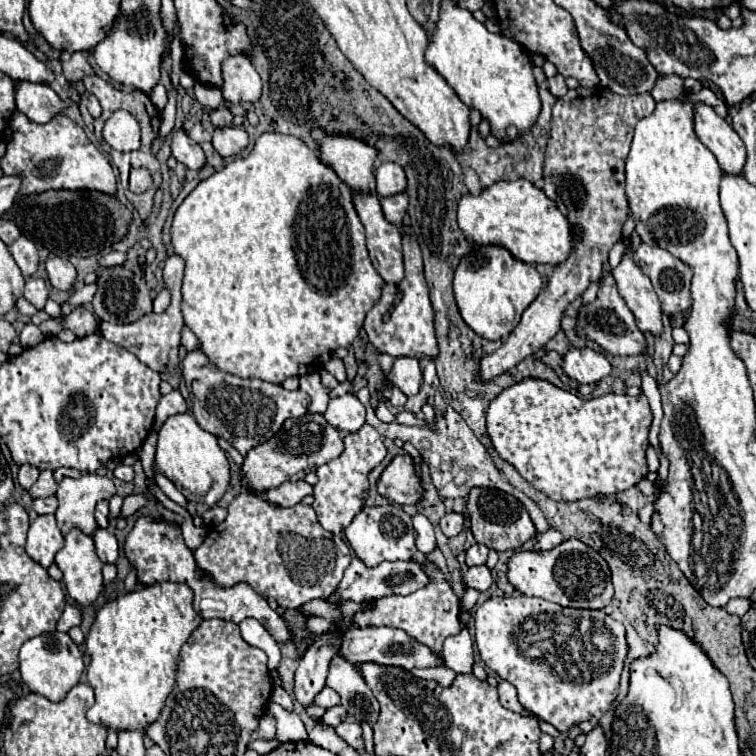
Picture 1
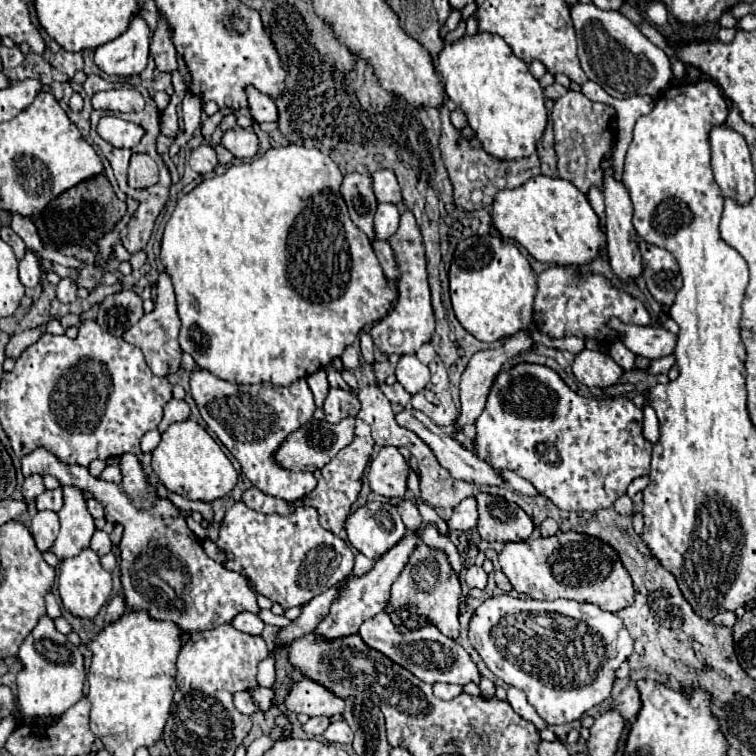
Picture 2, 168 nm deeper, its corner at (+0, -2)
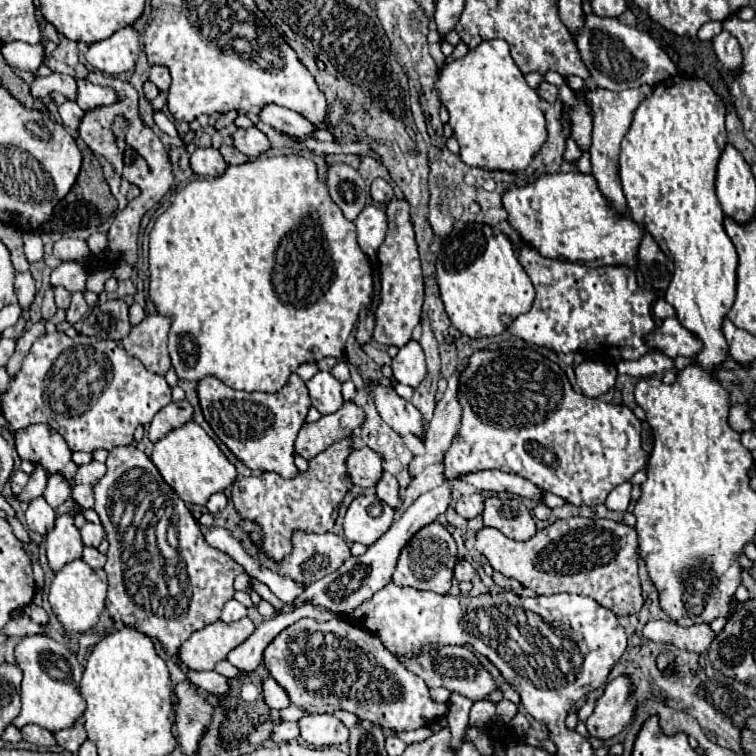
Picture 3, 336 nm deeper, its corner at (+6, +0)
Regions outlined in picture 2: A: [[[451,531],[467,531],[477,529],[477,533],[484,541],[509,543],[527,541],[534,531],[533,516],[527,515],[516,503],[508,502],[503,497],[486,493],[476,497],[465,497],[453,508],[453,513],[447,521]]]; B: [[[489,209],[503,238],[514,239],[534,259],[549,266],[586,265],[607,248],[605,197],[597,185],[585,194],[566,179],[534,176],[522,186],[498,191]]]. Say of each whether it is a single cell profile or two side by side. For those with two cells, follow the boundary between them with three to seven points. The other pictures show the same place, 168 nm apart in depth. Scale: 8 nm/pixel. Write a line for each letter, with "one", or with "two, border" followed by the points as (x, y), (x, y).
A: two, border (475, 498), (478, 511), (476, 528)
B: two, border (587, 194), (589, 204), (599, 217), (599, 224), (603, 229)

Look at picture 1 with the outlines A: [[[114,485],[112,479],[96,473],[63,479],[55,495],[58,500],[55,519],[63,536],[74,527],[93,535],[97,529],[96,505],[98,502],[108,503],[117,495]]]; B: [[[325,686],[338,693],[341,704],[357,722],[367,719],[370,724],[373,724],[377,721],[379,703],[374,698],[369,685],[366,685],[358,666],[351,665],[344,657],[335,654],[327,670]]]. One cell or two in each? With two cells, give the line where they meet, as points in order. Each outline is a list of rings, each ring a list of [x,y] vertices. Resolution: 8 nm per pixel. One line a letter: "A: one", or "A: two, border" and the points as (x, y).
A: one
B: one

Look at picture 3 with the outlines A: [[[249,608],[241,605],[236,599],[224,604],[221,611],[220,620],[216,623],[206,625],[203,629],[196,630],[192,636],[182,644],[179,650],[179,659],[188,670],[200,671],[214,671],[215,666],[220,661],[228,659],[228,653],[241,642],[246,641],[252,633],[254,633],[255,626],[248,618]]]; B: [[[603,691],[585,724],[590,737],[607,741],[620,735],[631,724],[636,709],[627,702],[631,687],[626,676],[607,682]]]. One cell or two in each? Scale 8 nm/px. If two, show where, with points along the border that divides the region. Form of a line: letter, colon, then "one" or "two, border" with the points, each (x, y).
A: two, border (246, 616), (234, 622), (220, 620)
B: one

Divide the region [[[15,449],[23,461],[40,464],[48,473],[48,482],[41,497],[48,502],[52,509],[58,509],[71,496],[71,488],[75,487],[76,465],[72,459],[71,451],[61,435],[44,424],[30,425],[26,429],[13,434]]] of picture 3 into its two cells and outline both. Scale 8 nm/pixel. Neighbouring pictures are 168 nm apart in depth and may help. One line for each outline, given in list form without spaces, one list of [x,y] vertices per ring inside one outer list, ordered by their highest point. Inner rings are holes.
[[[44,424],[30,425],[13,434],[15,449],[23,461],[40,464],[48,475],[60,474],[75,487],[76,465],[61,435]]]
[[[60,474],[48,476],[48,482],[41,497],[48,502],[52,509],[58,509],[71,496],[71,488],[66,482],[66,478]]]

